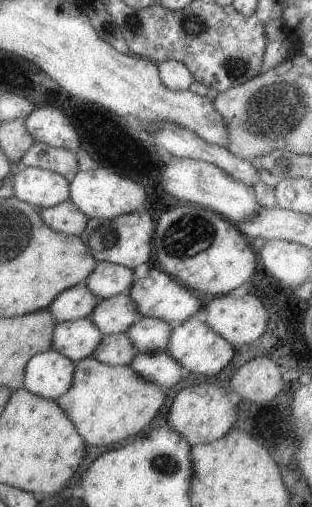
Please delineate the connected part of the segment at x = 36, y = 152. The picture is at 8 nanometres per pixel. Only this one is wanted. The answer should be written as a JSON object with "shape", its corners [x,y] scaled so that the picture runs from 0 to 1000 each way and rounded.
{"shape":[[[112,280],[61,320],[80,323],[87,331],[163,335],[176,343],[196,343],[215,355],[228,355],[247,343],[247,316],[228,296],[163,292],[131,280]]]}

